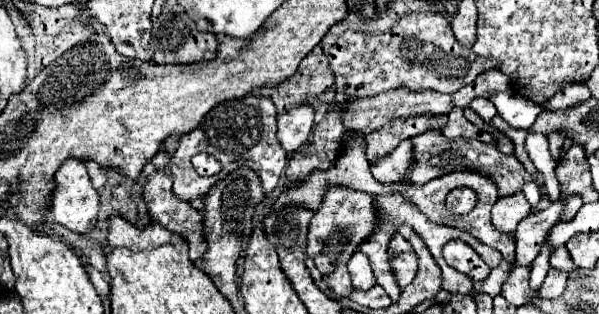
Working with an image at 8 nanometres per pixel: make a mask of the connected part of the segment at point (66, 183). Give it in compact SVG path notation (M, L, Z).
M68 159L64 161L64 165L58 169L56 177L56 189L52 193L52 213L56 217L56 221L74 231L74 233L88 233L96 227L98 223L98 207L100 207L100 199L98 199L98 191L92 187L92 181L86 173L86 167L82 161L76 159Z

